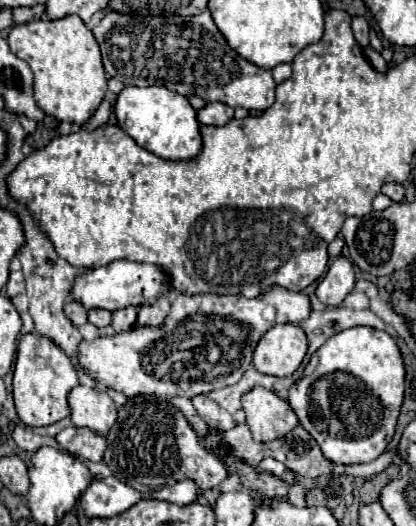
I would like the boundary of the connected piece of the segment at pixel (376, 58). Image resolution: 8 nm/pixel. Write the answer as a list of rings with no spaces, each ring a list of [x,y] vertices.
[[[368,47],[368,49],[364,51],[364,53],[366,53],[366,57],[368,57],[368,61],[372,63],[372,67],[374,67],[376,71],[380,71],[380,73],[386,73],[386,71],[388,71],[388,65],[384,63],[384,59],[382,59],[382,55],[378,55],[378,53],[376,53],[376,51],[372,49],[372,47]]]

